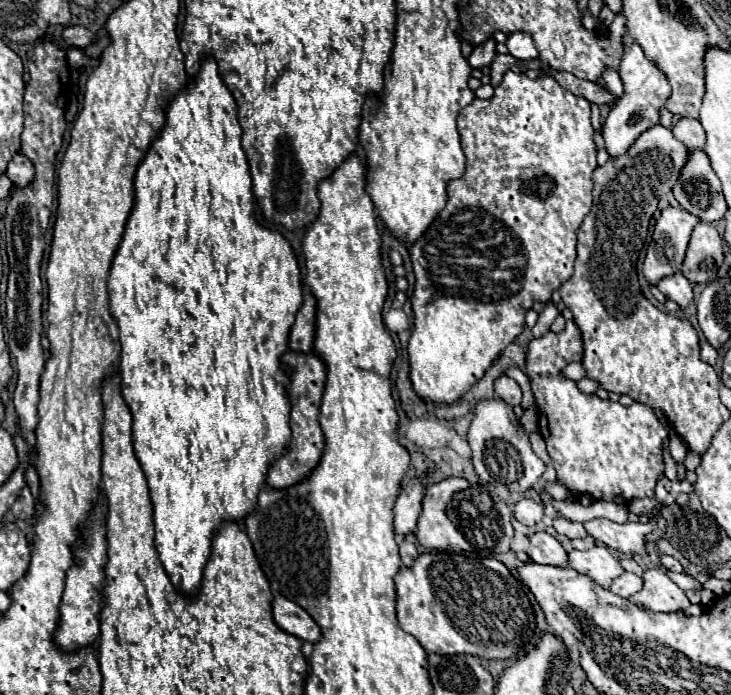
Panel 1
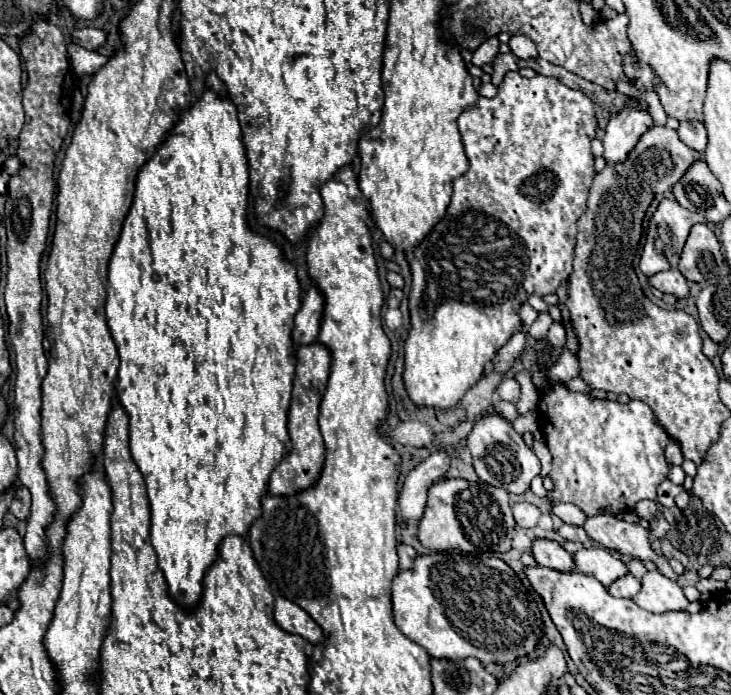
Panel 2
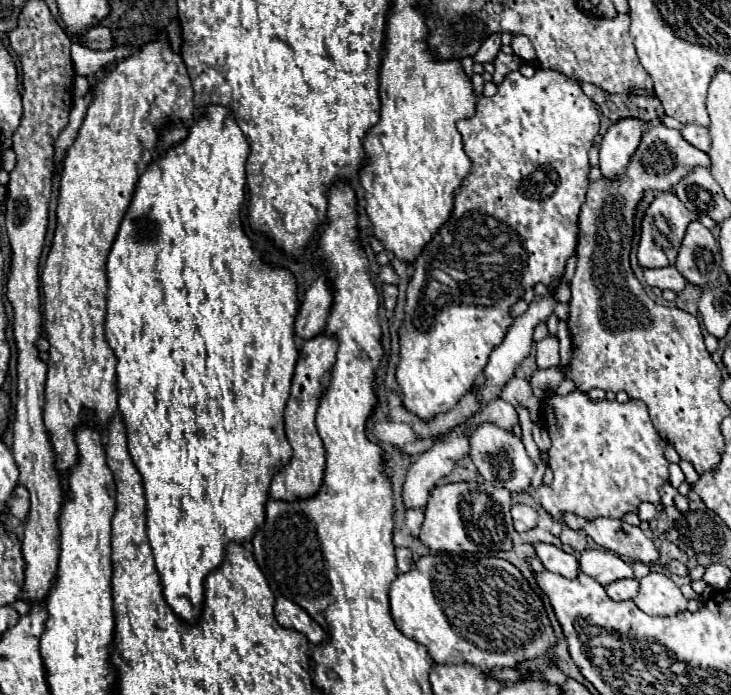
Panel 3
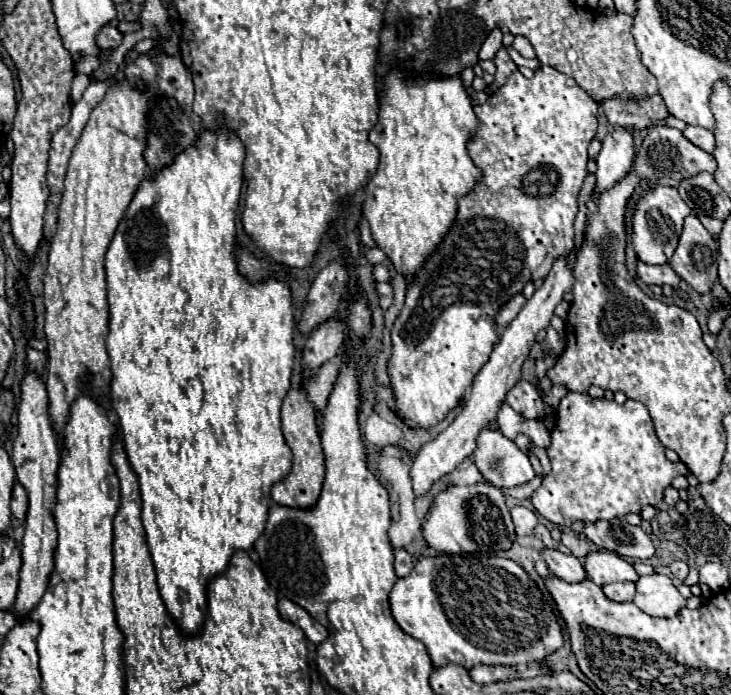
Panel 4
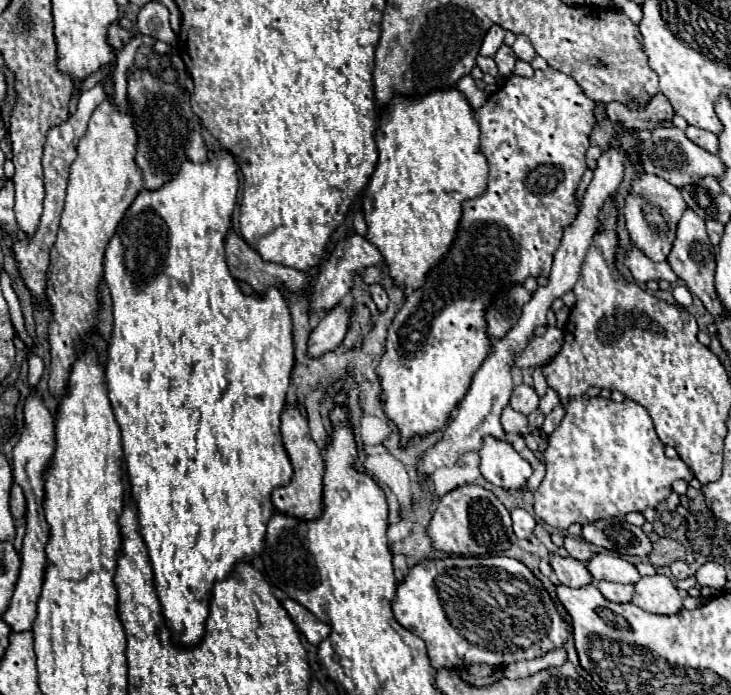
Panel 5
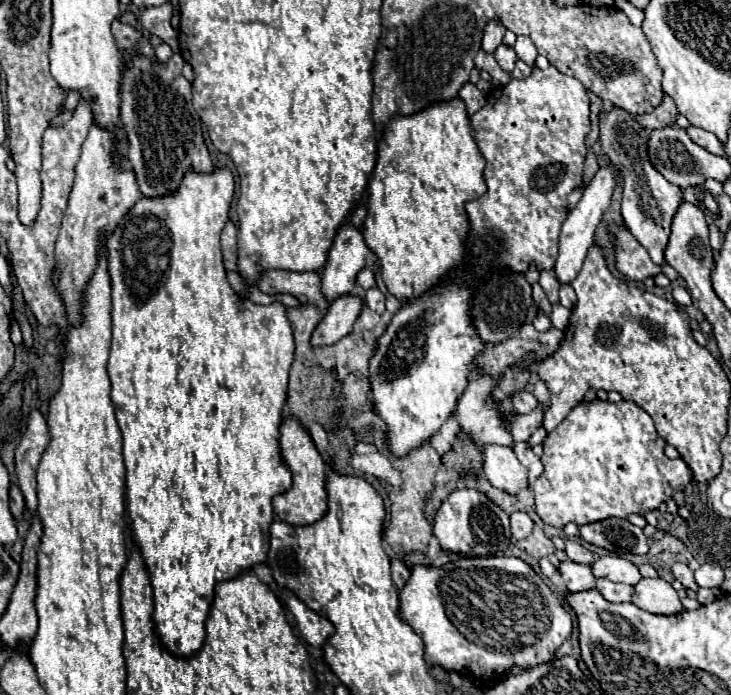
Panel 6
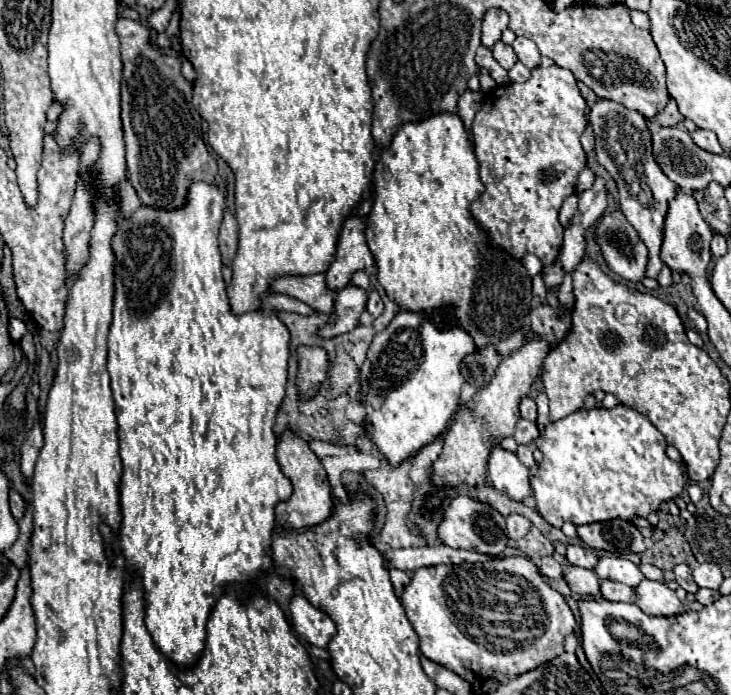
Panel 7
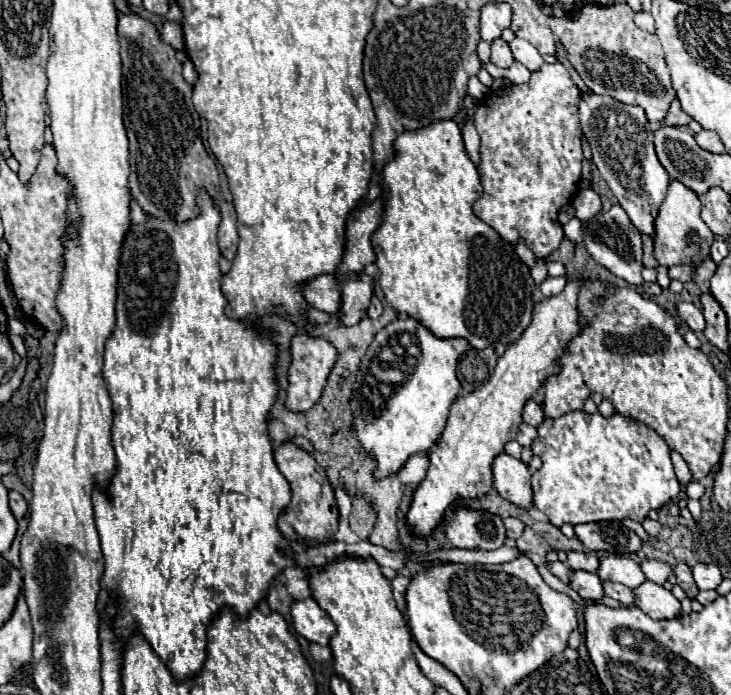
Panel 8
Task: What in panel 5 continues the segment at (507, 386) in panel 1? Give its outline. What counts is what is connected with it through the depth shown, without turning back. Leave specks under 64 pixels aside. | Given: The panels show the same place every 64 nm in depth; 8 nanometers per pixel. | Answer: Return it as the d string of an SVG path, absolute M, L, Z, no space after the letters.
M520 384L514 388L512 396L510 396L510 406L516 410L516 412L522 412L522 414L532 414L536 408L538 408L538 394L532 386L528 384Z

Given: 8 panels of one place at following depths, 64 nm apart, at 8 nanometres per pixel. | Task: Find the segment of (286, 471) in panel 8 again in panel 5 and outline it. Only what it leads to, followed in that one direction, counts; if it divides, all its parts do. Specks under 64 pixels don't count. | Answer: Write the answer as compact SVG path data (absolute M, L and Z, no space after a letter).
M294 402L288 404L282 412L282 438L284 438L284 448L290 456L294 474L292 480L286 486L280 486L272 492L272 502L280 512L286 512L290 516L302 518L302 520L312 520L318 518L322 512L322 476L324 476L324 460L320 454L320 448L310 436L310 426L304 410Z

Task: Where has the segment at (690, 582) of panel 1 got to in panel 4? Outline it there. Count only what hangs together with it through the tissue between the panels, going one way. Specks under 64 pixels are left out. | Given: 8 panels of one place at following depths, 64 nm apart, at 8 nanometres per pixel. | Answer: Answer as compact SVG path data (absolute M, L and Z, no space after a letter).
M598 520L584 524L584 536L598 548L616 552L628 558L650 560L654 556L654 544L640 526L628 526L626 520Z

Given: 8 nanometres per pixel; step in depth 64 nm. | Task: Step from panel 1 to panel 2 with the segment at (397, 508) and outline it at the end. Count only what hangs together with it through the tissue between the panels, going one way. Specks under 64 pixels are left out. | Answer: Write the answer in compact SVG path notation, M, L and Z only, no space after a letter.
M438 450L430 454L420 466L416 466L404 480L398 496L398 526L406 528L416 522L426 506L426 492L430 484L444 476L450 464L450 454Z

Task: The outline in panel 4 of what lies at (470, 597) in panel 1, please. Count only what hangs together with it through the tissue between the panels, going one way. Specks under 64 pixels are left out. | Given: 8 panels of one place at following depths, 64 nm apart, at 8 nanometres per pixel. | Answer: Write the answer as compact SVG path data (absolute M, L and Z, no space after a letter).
M472 554L422 556L414 570L408 576L398 578L394 584L390 592L390 606L396 624L426 646L434 668L446 666L450 662L464 668L474 668L478 664L516 666L520 662L540 662L544 656L552 654L564 644L560 626L546 606L542 592L528 578L528 574L508 558L486 558Z

